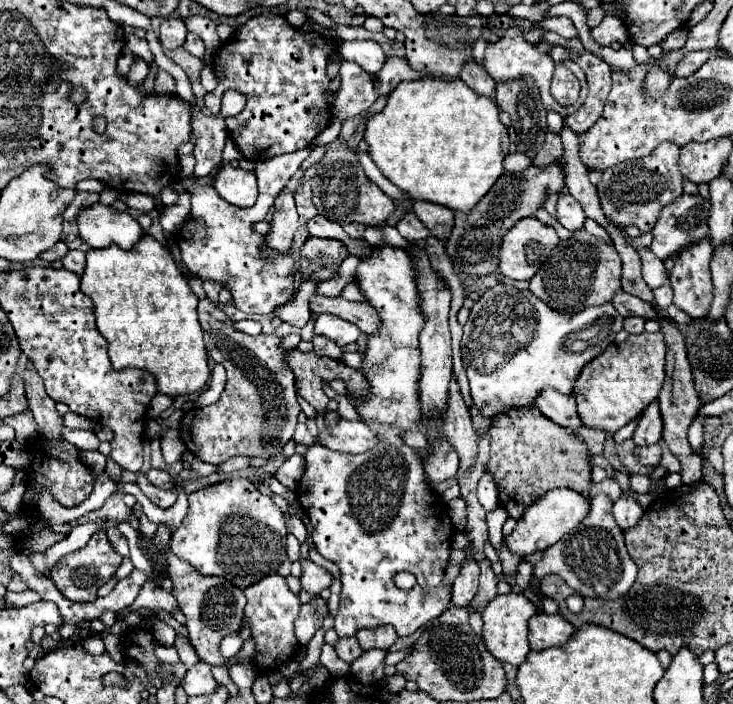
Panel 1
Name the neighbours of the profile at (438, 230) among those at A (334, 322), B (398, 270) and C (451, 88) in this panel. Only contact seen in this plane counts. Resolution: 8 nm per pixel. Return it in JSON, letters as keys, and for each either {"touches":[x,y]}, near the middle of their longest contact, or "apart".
{"A":"apart","B":"apart","C":{"touches":[434,203]}}

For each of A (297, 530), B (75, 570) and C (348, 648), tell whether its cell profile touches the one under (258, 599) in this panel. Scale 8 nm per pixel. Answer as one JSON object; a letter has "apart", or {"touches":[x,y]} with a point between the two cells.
{"A":"apart","B":"apart","C":"apart"}

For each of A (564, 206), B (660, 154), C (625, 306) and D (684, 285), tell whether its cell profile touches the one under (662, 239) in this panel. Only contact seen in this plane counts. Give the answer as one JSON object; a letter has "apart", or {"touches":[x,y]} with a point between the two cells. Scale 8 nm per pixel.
{"A":"apart","B":{"touches":[662,208]},"C":"apart","D":{"touches":[692,244]}}

